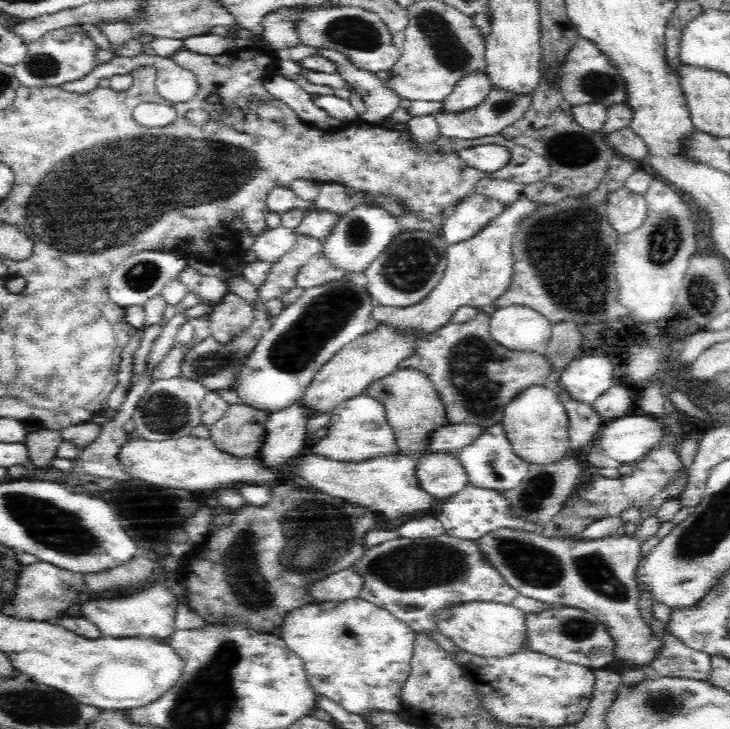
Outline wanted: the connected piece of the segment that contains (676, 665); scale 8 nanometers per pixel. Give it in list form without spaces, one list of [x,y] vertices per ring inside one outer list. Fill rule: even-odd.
[[[664,634],[667,638],[666,650],[652,664],[654,675],[659,678],[690,678],[702,682],[709,681],[712,676],[712,657],[703,652],[692,652],[680,645],[678,641]]]

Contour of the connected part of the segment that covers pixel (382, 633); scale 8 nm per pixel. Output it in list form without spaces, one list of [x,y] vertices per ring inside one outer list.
[[[360,596],[343,601],[310,602],[289,610],[277,629],[285,645],[303,661],[310,685],[330,700],[353,713],[368,709],[400,710],[401,688],[411,671],[416,635],[389,610]]]

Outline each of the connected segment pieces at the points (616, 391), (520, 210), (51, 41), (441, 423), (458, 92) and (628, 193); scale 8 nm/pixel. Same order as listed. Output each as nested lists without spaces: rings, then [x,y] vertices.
[[[614,381],[593,403],[592,408],[605,422],[628,416],[635,406],[636,392],[629,384],[620,385]]]
[[[518,200],[510,204],[510,210],[504,212],[498,220],[494,220],[490,226],[486,226],[482,232],[474,238],[464,242],[451,244],[446,248],[447,268],[444,270],[444,278],[440,280],[437,290],[418,306],[410,308],[394,308],[373,305],[370,316],[370,331],[393,330],[395,336],[419,341],[422,338],[436,334],[444,326],[450,324],[458,310],[464,306],[480,308],[502,296],[509,288],[512,270],[512,255],[509,253],[509,242],[512,238],[516,223],[520,222],[524,215],[536,208],[536,204],[529,200]]]
[[[72,24],[46,32],[44,36],[31,42],[31,50],[24,62],[14,66],[15,76],[23,88],[57,87],[74,82],[92,72],[98,64],[95,59],[95,44],[81,26]]]
[[[400,368],[391,375],[372,382],[364,394],[385,404],[387,419],[396,433],[399,452],[412,460],[418,461],[422,456],[432,453],[430,449],[432,436],[440,428],[451,424],[448,409],[442,402],[440,393],[422,371]]]
[[[485,70],[466,72],[454,86],[452,93],[443,100],[443,108],[461,111],[480,106],[493,92]]]
[[[620,187],[607,196],[607,219],[619,235],[638,230],[647,215],[645,195]]]

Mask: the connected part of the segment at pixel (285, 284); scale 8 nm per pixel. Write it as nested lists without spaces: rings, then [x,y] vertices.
[[[302,233],[298,238],[298,244],[288,254],[284,254],[280,262],[271,266],[266,282],[260,286],[261,298],[269,301],[300,288],[298,274],[302,266],[306,266],[310,258],[322,250],[324,243],[320,239]]]

